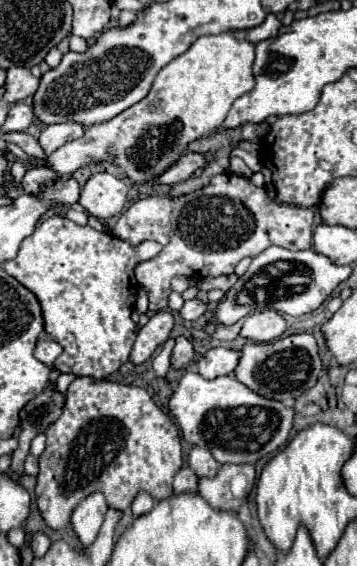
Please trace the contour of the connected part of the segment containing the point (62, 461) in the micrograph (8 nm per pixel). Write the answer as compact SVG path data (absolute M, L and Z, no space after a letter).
M90 376L76 378L66 392L62 416L46 430L46 450L40 456L40 472L36 484L36 500L46 524L62 530L70 522L72 510L88 494L102 492L112 510L124 512L140 492L148 492L154 500L172 496L172 478L182 468L182 444L176 422L164 414L150 394L138 386L126 386L110 380L94 380Z

